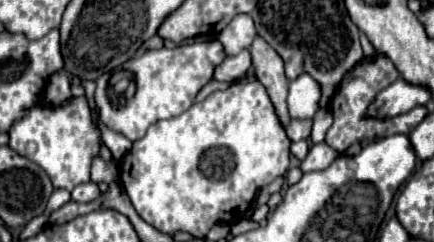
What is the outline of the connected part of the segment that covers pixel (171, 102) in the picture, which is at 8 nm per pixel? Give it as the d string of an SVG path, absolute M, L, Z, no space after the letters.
M218 39L214 41L196 41L178 45L174 49L152 49L142 53L140 57L134 57L126 61L122 67L136 75L136 93L132 99L126 101L126 105L114 105L108 97L107 89L112 73L102 74L96 83L96 105L100 107L100 119L108 129L114 129L122 135L126 135L130 141L138 141L144 137L148 127L160 119L172 119L184 113L192 103L200 87L204 87L214 73L214 67L224 61L224 49Z

